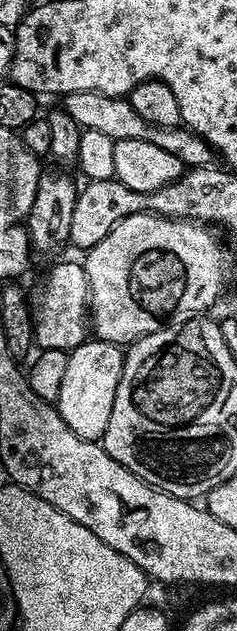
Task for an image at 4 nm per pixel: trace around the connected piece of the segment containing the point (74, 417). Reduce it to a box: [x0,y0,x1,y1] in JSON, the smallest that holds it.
[54,340,125,440]

